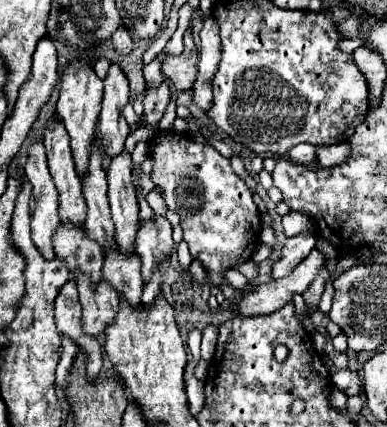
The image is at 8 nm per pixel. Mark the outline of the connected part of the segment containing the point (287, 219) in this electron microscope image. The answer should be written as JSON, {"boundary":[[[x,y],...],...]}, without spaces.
{"boundary":[[[288,211],[282,217],[282,225],[284,225],[284,235],[286,237],[294,237],[294,235],[298,235],[302,231],[310,231],[310,233],[318,231],[316,223],[308,215],[304,215],[300,211]]]}

